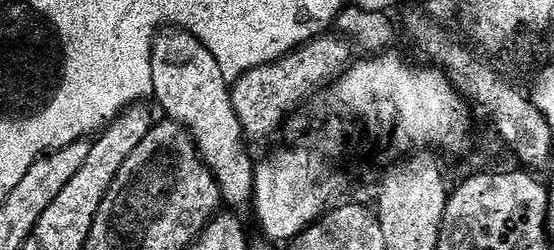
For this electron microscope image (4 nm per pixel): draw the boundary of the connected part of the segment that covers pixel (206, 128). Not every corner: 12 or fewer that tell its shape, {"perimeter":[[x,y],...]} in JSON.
{"perimeter":[[163,30],[153,100],[190,132],[228,209],[256,161],[228,80],[192,32]]}

